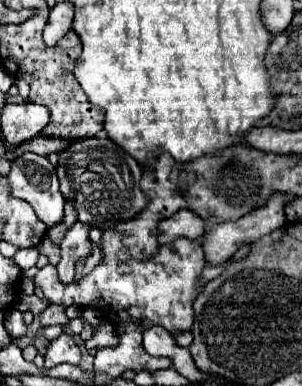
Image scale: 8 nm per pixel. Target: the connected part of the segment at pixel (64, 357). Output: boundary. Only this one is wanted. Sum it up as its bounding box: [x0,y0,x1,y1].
[44,334,82,368]

